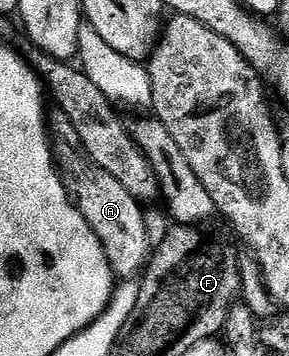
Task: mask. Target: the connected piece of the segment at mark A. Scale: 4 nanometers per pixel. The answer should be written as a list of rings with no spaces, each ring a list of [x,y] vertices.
[[[51,112],[48,117],[48,133],[52,138],[56,164],[64,178],[66,192],[70,194],[80,215],[84,215],[90,230],[100,239],[115,278],[137,278],[147,268],[152,257],[152,239],[146,230],[143,206],[132,195],[128,195],[128,191],[124,191],[124,187],[120,187],[112,175],[92,164],[68,115]]]

